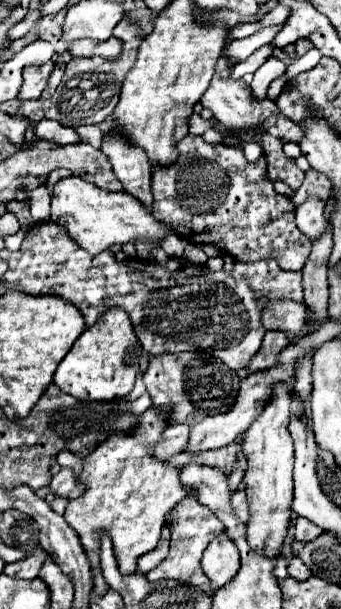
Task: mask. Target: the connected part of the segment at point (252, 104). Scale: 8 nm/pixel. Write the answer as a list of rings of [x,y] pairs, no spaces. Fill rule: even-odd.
[[[215,74],[207,92],[203,94],[201,98],[201,104],[203,108],[209,108],[213,112],[213,116],[227,128],[231,130],[233,134],[245,134],[249,130],[255,132],[255,128],[259,132],[265,132],[265,134],[271,134],[283,142],[301,142],[303,138],[303,130],[299,126],[295,126],[295,122],[287,120],[287,118],[281,118],[279,110],[275,110],[275,102],[271,100],[257,100],[253,94],[251,94],[251,86],[247,86],[245,82],[241,80],[229,80],[227,74]]]

